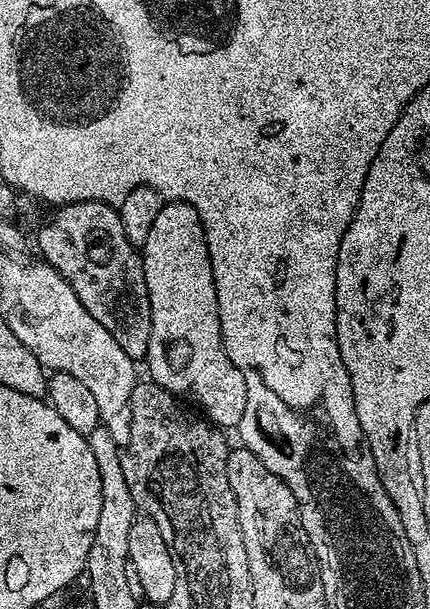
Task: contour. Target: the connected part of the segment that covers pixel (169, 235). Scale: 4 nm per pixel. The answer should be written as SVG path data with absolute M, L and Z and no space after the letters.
M176 200L164 203L161 214L157 214L157 219L149 230L149 238L145 238L141 246L141 255L145 270L145 286L149 290L151 307L151 333L145 361L145 367L151 371L148 372L150 379L163 387L166 392L170 392L172 396L182 398L184 401L192 400L200 408L198 411L220 429L238 429L241 414L245 414L245 378L241 378L241 370L237 370L229 354L225 354L215 279L211 269L205 230L197 210Z

